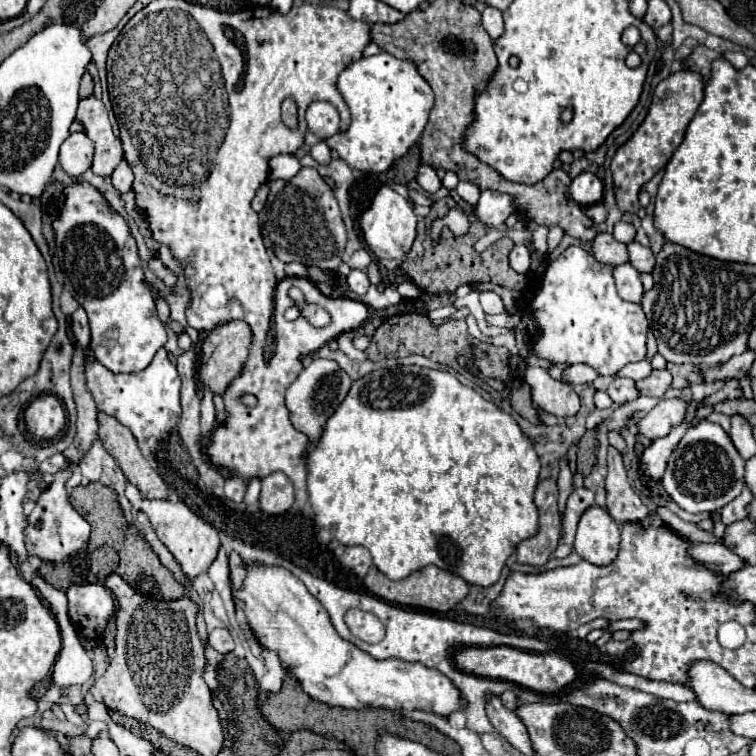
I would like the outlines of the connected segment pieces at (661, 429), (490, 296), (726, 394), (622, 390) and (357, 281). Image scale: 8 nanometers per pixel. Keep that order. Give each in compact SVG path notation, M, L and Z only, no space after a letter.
M662 398L638 424L638 432L650 440L666 436L686 414L686 402L680 398Z
M483 291L480 294L482 295L480 302L482 302L482 308L486 310L486 314L500 314L500 312L504 312L504 303L498 294L490 291Z
M732 378L732 380L726 380L724 382L724 386L710 398L710 402L722 402L722 400L734 400L734 398L740 398L742 396L742 388L740 388L740 384L738 384L738 380L736 378Z
M614 378L608 386L608 394L614 400L614 404L624 404L624 402L632 402L640 396L640 392L636 390L636 382L632 378Z
M352 270L352 272L348 274L348 286L350 286L350 290L352 290L354 294L362 296L362 294L368 292L370 280L368 280L368 276L366 276L362 270Z

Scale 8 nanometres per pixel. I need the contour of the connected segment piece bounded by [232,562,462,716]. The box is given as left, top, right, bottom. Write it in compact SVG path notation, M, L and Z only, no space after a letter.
M244 564L246 578L240 588L232 588L234 600L244 602L244 616L248 626L256 632L262 646L274 650L282 664L296 676L302 690L328 706L340 706L350 710L360 708L386 708L386 710L426 710L440 716L448 716L454 710L462 710L458 702L458 690L454 684L434 668L428 668L420 662L404 660L374 660L370 654L358 650L354 644L342 640L334 630L326 608L308 592L302 580L298 580L290 570L282 566L264 566L264 564Z

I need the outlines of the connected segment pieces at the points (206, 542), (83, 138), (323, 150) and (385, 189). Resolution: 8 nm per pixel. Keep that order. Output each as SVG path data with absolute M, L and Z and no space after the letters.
M128 484L128 488L126 488L126 496L130 498L130 504L132 504L134 510L140 510L140 512L144 512L150 518L158 538L174 554L174 558L180 562L180 566L186 572L186 576L198 576L198 574L208 570L208 566L214 562L216 552L220 548L218 530L212 524L202 520L198 514L194 514L182 502L172 504L168 500L148 500L132 484Z
M84 132L70 134L60 146L60 166L70 178L80 178L90 166L94 156L94 142Z
M324 140L318 142L318 144L314 144L312 150L310 150L310 154L312 154L312 158L318 164L328 164L330 162L330 148L328 148L328 144Z
M380 186L374 192L370 206L358 216L358 224L376 258L404 258L416 238L416 216L412 204L390 186Z

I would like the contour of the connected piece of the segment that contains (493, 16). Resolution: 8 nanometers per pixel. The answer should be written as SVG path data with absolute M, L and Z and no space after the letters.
M486 8L482 12L482 24L486 32L490 34L492 40L498 40L504 34L504 22L502 22L502 12L496 8Z

